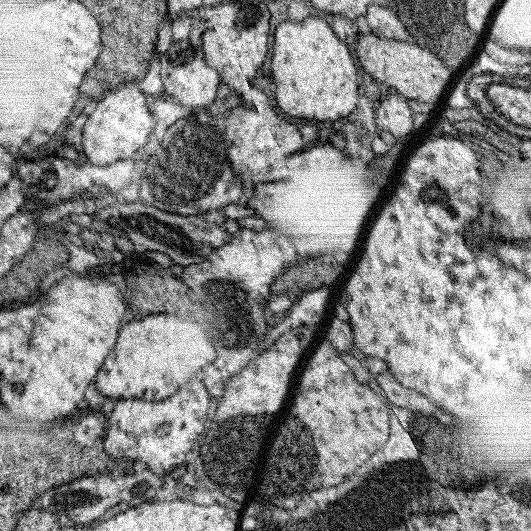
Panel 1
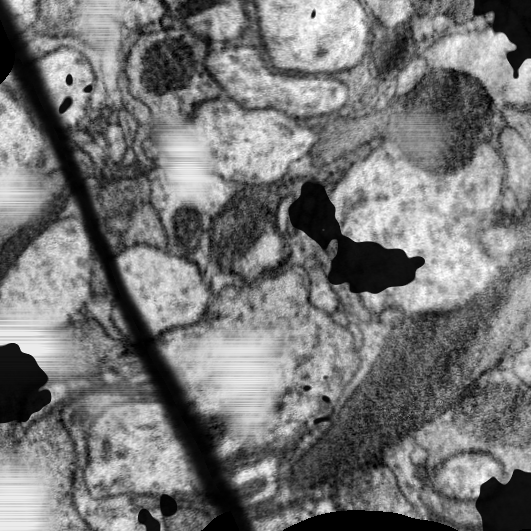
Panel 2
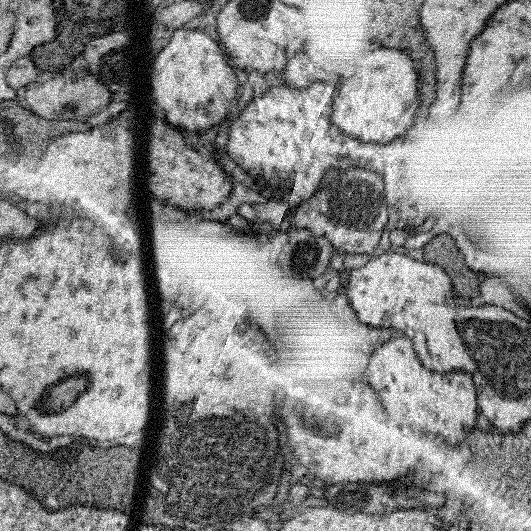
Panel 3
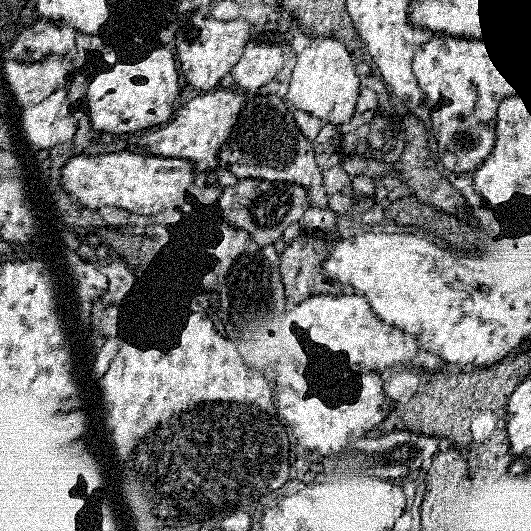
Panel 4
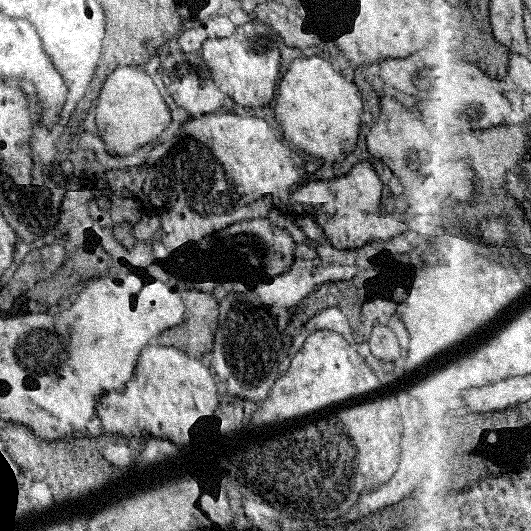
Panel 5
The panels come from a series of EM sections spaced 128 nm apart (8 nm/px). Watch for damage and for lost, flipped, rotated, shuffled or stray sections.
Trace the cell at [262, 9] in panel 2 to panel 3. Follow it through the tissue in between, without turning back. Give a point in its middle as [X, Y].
[188, 79]

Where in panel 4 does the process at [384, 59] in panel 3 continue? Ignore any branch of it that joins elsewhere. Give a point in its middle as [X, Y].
[322, 80]

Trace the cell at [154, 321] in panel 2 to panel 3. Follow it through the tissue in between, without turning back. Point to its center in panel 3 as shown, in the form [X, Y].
[409, 393]

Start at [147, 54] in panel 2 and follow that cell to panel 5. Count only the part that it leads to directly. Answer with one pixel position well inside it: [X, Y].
[189, 182]

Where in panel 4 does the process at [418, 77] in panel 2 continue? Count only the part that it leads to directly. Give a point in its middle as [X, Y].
[38, 132]

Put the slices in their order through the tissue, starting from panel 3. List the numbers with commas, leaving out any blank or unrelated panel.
3, 5, 4, 1, 2

